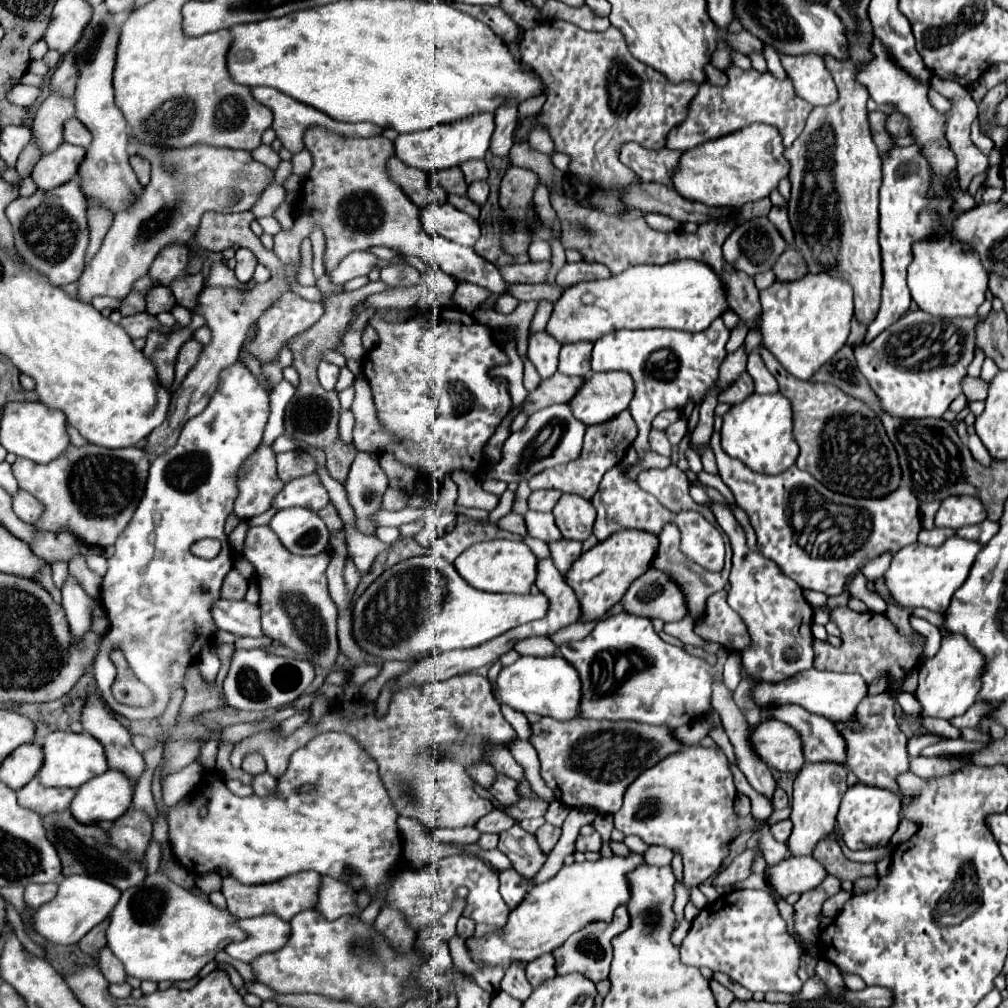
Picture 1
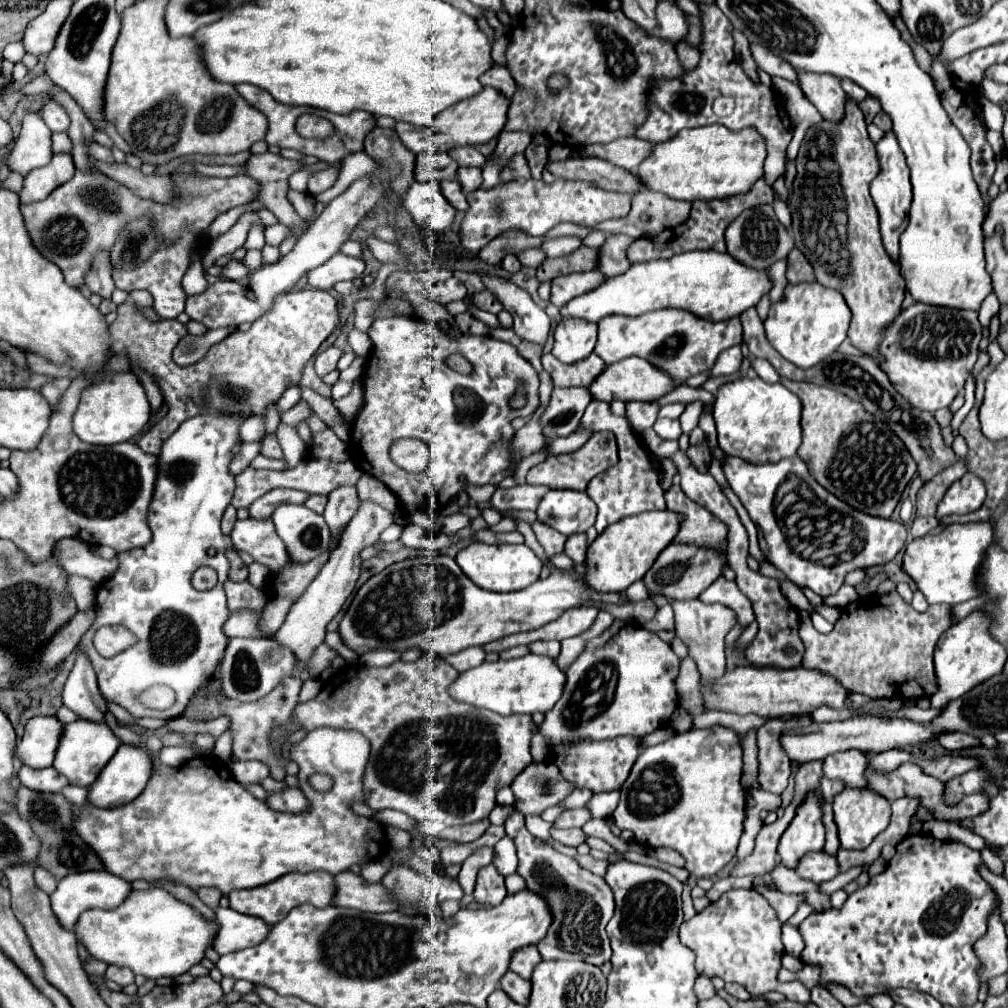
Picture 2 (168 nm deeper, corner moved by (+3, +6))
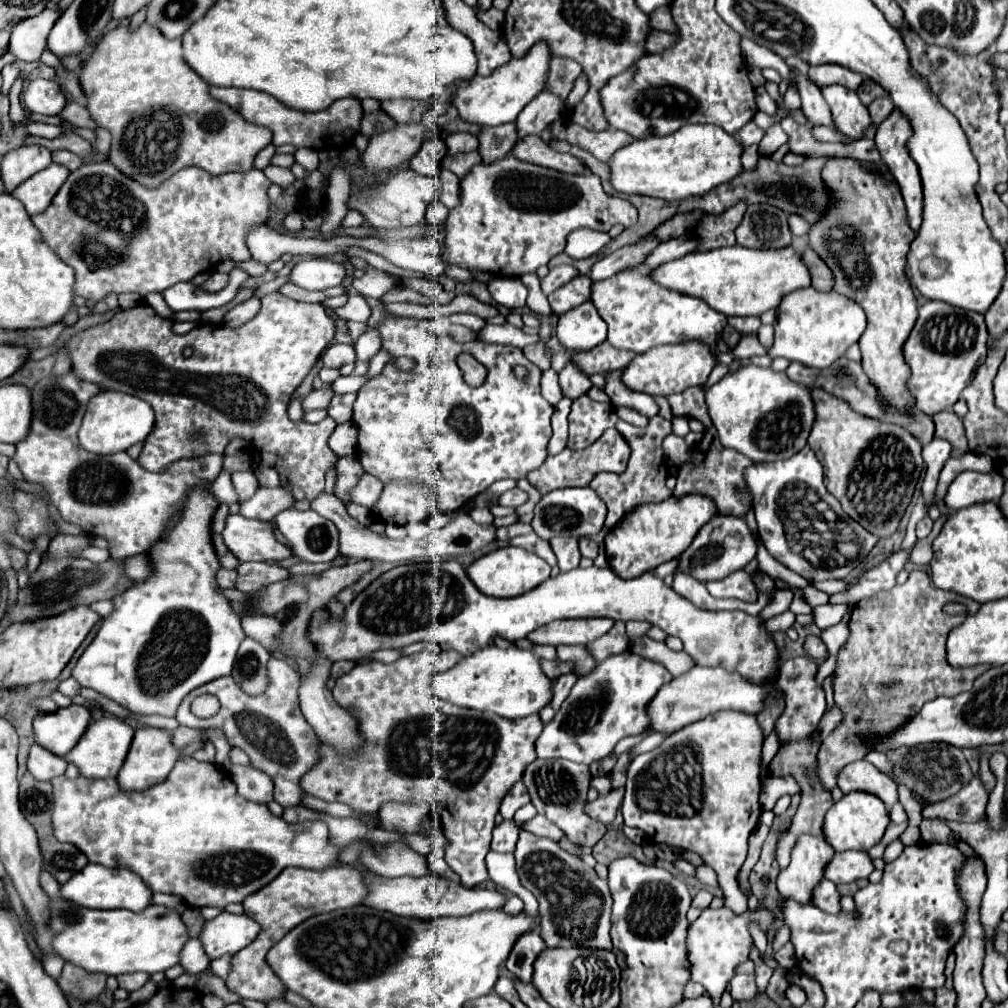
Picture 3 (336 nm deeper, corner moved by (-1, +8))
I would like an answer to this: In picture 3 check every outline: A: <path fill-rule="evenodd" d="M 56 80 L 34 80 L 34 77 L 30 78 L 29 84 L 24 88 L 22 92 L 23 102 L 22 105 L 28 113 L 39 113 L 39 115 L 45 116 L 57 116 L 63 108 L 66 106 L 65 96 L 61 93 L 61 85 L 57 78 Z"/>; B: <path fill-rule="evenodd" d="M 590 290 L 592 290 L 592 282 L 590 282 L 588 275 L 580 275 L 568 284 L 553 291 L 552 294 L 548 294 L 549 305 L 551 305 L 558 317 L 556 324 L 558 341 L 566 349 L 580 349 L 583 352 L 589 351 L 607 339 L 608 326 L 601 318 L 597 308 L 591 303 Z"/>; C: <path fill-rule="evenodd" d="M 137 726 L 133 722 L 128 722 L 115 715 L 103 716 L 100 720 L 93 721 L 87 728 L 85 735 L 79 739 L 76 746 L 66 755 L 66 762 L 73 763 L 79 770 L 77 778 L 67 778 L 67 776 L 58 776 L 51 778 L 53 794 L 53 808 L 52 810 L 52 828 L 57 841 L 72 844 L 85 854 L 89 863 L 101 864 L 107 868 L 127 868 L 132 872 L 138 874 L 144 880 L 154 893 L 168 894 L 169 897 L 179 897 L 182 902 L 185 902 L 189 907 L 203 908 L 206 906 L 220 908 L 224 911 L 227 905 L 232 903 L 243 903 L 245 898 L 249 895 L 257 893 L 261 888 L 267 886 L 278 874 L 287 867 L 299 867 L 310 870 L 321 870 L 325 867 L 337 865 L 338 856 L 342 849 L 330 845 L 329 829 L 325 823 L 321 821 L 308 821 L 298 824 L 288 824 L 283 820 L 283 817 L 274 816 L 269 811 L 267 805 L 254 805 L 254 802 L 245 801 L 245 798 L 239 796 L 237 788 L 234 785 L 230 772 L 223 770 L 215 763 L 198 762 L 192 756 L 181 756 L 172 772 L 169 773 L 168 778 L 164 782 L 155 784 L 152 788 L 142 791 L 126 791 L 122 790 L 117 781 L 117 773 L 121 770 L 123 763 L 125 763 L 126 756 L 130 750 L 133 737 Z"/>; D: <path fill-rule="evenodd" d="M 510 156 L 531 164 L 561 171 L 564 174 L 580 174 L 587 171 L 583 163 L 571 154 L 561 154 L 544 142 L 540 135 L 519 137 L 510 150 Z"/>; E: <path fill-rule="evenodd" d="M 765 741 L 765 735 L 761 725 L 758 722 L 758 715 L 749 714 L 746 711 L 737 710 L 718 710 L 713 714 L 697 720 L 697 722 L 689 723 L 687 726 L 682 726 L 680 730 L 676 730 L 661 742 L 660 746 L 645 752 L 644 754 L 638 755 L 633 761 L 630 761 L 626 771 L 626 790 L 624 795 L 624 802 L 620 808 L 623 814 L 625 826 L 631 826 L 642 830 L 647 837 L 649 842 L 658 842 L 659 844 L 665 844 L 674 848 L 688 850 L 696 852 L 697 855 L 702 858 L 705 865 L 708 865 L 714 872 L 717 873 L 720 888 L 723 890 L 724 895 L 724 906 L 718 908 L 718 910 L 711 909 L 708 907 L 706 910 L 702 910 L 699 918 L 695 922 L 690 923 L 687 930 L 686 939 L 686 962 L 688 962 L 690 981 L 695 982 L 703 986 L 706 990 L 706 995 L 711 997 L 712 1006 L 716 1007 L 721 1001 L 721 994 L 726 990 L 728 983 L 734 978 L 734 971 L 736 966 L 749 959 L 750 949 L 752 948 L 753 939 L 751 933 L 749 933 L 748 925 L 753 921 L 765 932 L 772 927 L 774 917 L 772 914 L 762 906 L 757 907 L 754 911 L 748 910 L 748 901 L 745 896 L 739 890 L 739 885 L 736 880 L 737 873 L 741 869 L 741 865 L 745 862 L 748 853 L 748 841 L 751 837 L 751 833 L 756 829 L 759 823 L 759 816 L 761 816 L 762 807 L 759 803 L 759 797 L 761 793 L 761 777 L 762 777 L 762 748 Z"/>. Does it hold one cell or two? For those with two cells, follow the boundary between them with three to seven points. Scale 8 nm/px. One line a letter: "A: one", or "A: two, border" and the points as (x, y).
A: one
B: two, border (589, 300), (587, 299), (557, 316)
C: two, border (79, 773), (93, 778), (115, 777)
D: one
E: two, border (724, 905), (738, 914), (748, 910)

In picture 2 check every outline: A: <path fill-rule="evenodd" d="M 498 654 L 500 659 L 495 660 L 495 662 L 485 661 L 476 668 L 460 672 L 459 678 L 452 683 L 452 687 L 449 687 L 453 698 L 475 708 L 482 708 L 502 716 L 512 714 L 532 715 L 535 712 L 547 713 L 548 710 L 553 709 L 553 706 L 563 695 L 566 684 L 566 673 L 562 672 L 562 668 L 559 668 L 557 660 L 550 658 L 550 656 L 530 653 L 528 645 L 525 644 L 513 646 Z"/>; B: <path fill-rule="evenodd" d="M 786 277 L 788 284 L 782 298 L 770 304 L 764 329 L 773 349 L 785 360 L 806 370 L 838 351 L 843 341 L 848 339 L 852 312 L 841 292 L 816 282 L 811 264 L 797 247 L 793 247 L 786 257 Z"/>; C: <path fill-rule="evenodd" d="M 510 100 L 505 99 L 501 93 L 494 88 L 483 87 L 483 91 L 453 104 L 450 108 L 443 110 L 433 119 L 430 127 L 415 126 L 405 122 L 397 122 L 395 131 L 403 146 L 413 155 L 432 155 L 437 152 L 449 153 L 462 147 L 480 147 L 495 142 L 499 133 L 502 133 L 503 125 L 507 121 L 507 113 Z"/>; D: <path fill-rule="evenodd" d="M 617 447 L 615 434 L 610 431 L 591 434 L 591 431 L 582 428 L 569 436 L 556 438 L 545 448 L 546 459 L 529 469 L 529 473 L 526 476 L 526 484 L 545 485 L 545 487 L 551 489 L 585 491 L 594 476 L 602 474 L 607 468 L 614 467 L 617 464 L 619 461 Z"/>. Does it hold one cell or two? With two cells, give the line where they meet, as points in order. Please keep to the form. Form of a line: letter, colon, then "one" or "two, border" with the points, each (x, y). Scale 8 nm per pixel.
A: two, border (529, 653), (512, 659), (500, 659)
B: two, border (815, 281), (801, 281), (788, 283)
C: one
D: two, border (593, 434), (573, 451), (555, 454), (546, 458)

